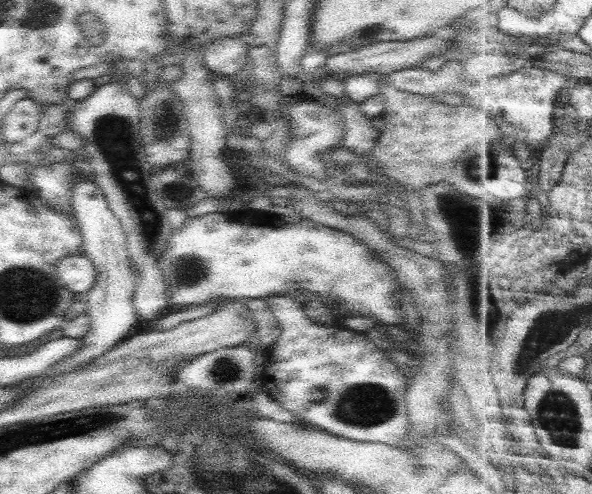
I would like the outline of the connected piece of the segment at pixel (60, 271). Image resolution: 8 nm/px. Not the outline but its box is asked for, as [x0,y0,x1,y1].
[56,254,96,294]

